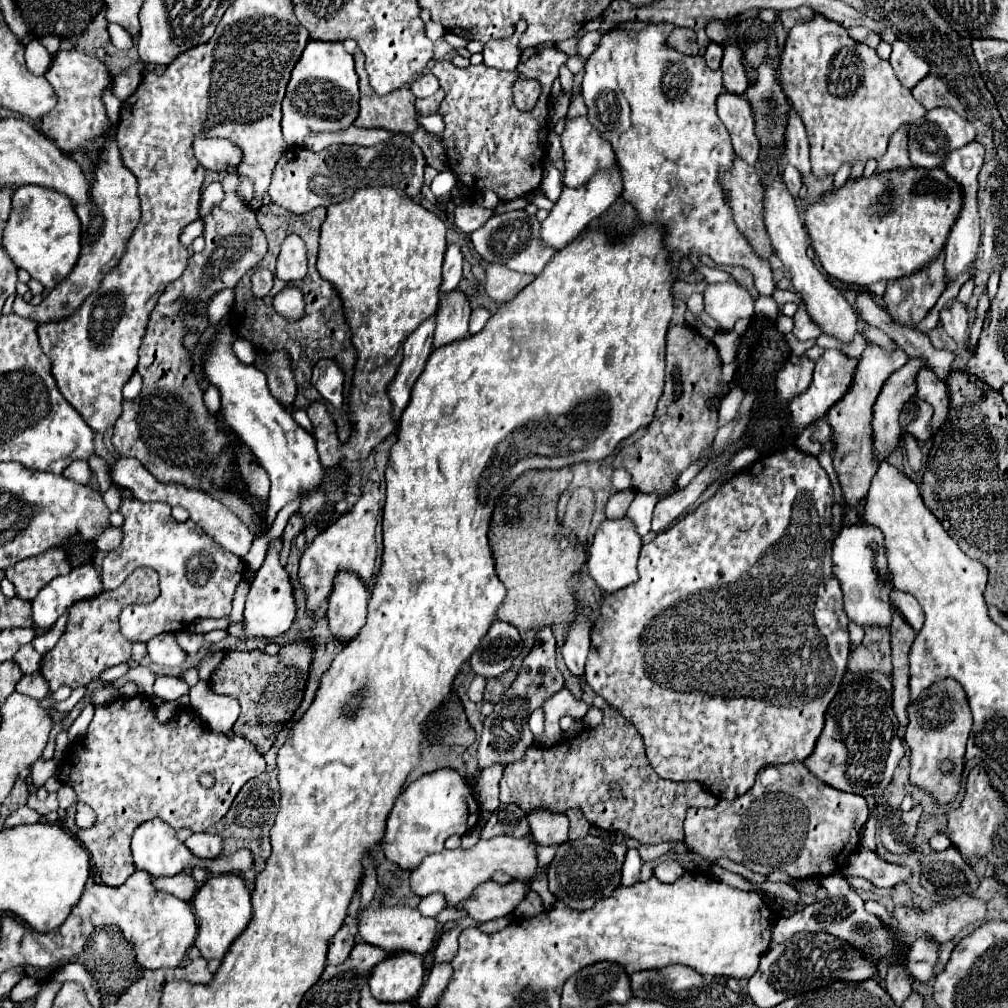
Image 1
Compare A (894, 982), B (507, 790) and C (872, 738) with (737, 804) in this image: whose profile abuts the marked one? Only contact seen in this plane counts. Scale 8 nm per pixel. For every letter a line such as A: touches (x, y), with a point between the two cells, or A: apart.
A: apart
B: touches (697, 807)
C: touches (829, 784)

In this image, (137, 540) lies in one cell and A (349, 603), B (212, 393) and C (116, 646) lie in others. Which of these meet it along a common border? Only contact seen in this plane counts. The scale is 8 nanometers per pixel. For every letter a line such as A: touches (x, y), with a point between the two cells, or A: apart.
A: apart
B: apart
C: touches (135, 602)

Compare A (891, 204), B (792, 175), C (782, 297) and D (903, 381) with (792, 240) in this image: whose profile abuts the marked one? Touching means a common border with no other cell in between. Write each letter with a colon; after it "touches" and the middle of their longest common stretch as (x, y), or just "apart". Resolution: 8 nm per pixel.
A: touches (805, 231)
B: touches (787, 190)
C: touches (797, 293)
D: apart

